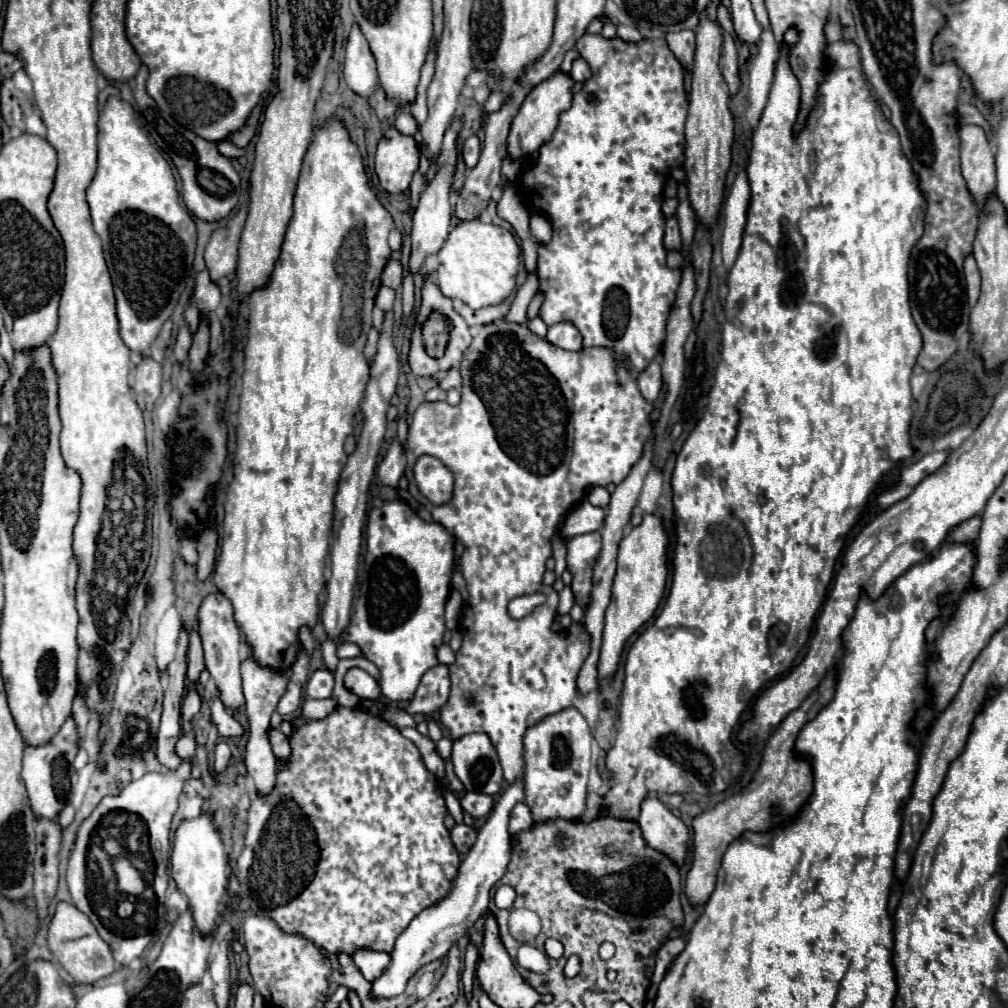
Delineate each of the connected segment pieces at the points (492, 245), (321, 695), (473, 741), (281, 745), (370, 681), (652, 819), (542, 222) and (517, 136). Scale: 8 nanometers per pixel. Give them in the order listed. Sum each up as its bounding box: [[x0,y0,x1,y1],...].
[[434,219,520,309],[306,667,334,699],[452,733,502,795],[268,727,290,759],[344,667,380,699],[638,793,688,865],[530,215,552,245],[508,71,574,159]]

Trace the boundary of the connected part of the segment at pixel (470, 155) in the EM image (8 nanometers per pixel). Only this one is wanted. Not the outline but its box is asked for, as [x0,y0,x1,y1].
[462,135,480,169]

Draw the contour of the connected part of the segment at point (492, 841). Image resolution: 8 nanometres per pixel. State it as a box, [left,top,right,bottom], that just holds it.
[372,777,524,999]

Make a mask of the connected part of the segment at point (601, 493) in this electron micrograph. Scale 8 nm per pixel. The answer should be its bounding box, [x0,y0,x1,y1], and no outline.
[586,487,610,509]

